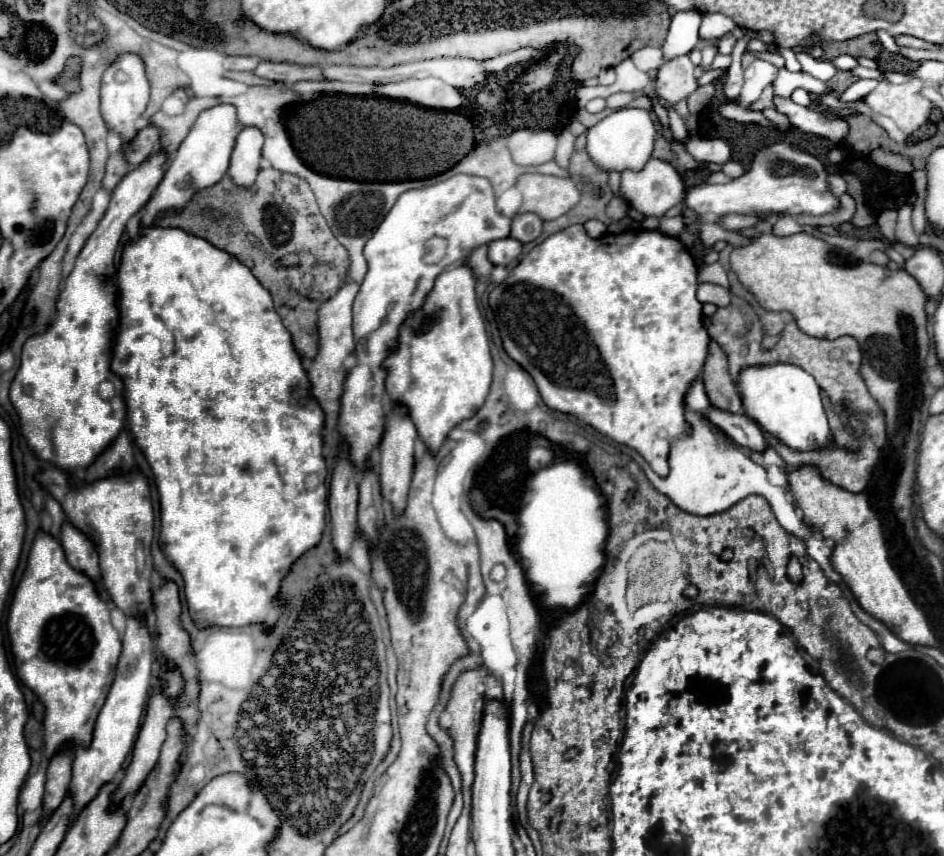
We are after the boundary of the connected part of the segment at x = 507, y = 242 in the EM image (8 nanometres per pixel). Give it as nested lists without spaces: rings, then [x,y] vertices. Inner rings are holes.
[[[512,237],[492,241],[488,247],[488,259],[494,265],[510,265],[514,259],[520,257],[520,253],[522,253],[522,243]]]

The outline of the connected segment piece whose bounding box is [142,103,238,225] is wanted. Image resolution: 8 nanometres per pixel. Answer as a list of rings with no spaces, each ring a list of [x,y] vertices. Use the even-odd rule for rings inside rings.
[[[222,103],[216,107],[204,109],[198,115],[196,123],[192,125],[188,137],[180,143],[180,147],[172,155],[172,159],[166,167],[164,179],[160,181],[154,197],[146,205],[146,215],[142,217],[142,225],[152,225],[158,213],[184,209],[184,205],[190,201],[192,193],[218,183],[226,175],[226,169],[230,167],[230,153],[234,151],[236,135],[238,135],[238,119],[236,119],[234,105]]]

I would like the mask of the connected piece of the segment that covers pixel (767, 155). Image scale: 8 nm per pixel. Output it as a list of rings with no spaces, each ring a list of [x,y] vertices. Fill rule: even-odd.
[[[776,141],[774,145],[766,145],[766,149],[760,149],[754,155],[748,171],[738,179],[732,179],[726,185],[690,187],[686,191],[686,205],[698,215],[712,213],[716,217],[730,213],[820,217],[838,211],[840,199],[830,193],[828,171],[820,159],[786,141]]]

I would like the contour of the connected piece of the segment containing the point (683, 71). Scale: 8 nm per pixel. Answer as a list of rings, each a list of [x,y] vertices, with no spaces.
[[[688,55],[676,57],[676,59],[664,63],[658,69],[654,89],[664,101],[670,103],[670,107],[674,107],[680,101],[686,101],[690,97],[690,93],[698,89],[694,65],[688,59]]]

